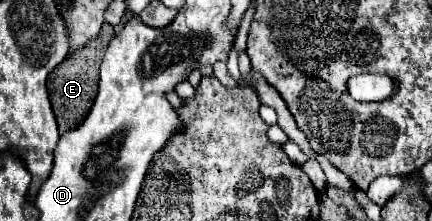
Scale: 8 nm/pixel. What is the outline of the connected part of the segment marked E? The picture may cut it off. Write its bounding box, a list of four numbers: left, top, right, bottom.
[48,24,114,134]

